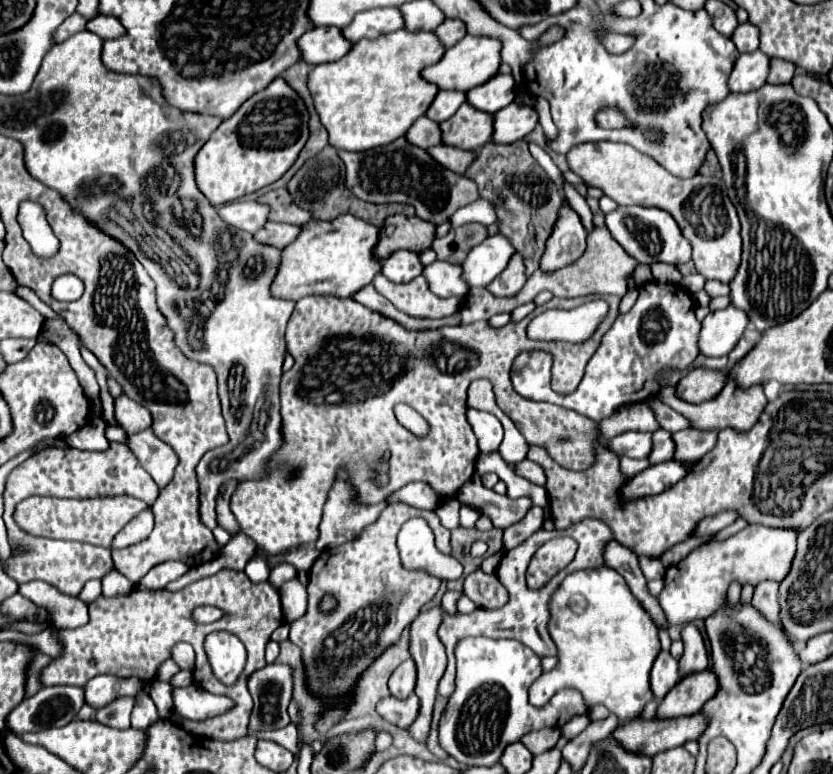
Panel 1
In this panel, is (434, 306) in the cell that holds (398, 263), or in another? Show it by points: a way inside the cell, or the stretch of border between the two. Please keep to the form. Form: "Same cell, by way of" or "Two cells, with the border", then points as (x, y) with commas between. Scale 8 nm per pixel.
Two cells, with the border (381, 274), (381, 276), (397, 284), (410, 283), (410, 281), (423, 274)

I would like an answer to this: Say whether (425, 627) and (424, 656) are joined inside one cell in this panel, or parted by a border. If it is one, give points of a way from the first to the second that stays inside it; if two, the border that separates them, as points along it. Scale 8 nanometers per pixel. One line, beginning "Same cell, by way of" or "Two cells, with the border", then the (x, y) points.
Same cell, by way of (429, 654)

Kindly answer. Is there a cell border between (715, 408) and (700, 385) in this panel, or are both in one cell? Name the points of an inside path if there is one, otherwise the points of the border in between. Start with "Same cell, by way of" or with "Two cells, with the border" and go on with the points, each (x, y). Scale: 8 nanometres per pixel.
Two cells, with the border (677, 386), (677, 396), (680, 399), (688, 403), (698, 404), (702, 401), (713, 399), (724, 389), (730, 379)

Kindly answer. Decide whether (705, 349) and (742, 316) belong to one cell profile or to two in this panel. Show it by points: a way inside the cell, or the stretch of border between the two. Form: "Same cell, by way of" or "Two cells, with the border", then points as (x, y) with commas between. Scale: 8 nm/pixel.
Same cell, by way of (726, 337)

